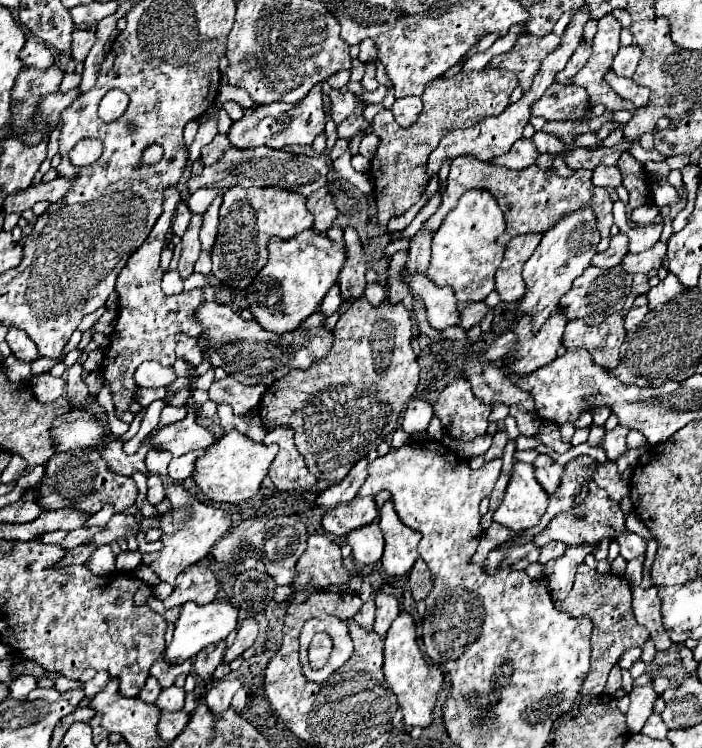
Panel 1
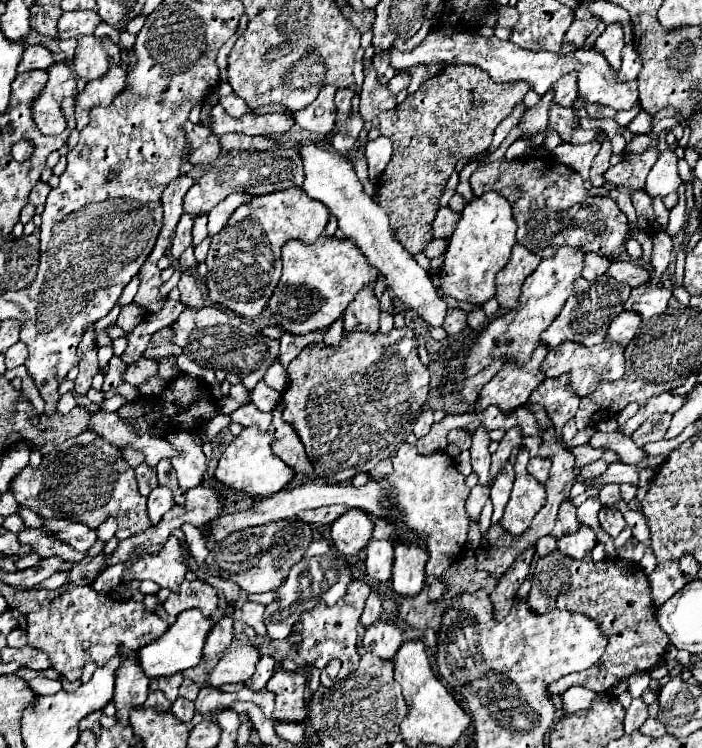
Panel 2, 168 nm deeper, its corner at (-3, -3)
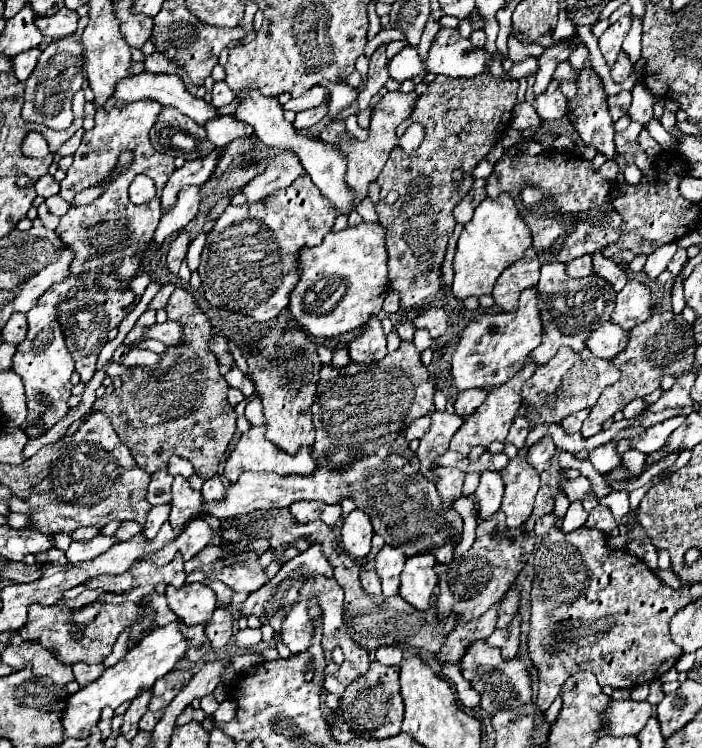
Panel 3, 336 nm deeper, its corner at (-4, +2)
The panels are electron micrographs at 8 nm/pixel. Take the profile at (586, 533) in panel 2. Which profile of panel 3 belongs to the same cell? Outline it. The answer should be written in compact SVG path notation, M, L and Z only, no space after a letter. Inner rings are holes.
M573 501L569 505L565 517L563 517L561 529L565 529L565 533L571 533L571 531L575 531L579 527L585 527L585 519L587 519L587 513L585 513L581 501Z

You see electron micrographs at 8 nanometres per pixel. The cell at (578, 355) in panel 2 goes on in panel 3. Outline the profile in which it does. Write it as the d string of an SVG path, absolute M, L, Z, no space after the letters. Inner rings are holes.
M561 347L557 351L557 355L549 363L537 367L537 371L529 377L527 385L523 387L521 395L523 395L525 405L531 405L531 403L533 405L545 405L545 395L547 393L557 393L555 409L549 409L545 405L545 409L541 413L541 421L543 423L559 423L559 421L563 421L567 415L571 415L575 411L591 409L597 403L601 391L605 387L613 385L615 381L619 381L619 377L621 377L621 371L611 361L593 357L589 349L583 349L583 351L575 353L569 347Z

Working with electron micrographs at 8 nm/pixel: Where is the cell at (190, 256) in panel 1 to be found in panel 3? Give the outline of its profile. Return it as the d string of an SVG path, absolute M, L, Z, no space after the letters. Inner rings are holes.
M177 287L165 307L169 319L181 321L185 325L185 345L167 347L167 351L161 355L161 361L155 367L135 367L131 375L123 377L121 389L115 389L107 399L97 399L93 405L93 411L105 413L119 435L119 439L131 449L131 455L135 457L137 465L145 469L147 473L153 473L167 465L167 459L175 453L179 457L185 457L193 463L197 473L203 479L213 477L219 471L219 463L223 459L223 453L227 449L227 443L231 441L235 433L235 421L237 415L233 413L233 407L227 403L227 383L223 375L219 373L219 361L209 351L211 341L211 323L195 297L183 289Z

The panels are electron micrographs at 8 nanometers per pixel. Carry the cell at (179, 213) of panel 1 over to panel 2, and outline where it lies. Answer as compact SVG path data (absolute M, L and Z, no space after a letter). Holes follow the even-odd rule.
M182 214L178 226L176 226L176 232L174 232L174 240L172 240L172 248L170 248L170 256L174 260L180 258L180 254L192 246L192 224L194 224L194 218L190 214Z

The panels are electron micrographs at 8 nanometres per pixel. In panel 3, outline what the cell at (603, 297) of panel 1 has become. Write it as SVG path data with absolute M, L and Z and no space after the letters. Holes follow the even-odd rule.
M543 263L541 265L541 321L543 321L543 341L533 349L531 357L543 365L547 363L559 347L567 345L575 351L585 349L585 341L593 329L607 323L615 309L615 289L599 275L589 275L583 279L573 279L565 273L563 263Z

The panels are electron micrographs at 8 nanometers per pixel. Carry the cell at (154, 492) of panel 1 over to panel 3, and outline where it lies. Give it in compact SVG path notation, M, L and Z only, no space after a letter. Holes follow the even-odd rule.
M165 503L165 505L155 505L149 511L147 523L145 523L145 529L143 529L143 533L145 533L147 539L153 539L157 535L157 531L161 529L161 525L169 519L169 509L171 509L171 505Z

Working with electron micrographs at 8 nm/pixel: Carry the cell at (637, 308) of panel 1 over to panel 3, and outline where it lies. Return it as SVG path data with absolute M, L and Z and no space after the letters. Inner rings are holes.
M603 323L599 329L595 329L591 335L589 335L589 341L587 341L587 349L595 355L595 357L601 357L601 359L613 359L617 357L627 341L629 341L629 331L625 331L623 327L615 325L615 323Z

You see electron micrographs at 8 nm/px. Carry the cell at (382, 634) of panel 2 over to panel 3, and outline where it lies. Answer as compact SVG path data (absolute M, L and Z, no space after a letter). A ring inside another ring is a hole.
M381 645L377 647L377 659L383 665L399 665L403 659L403 651L399 645Z

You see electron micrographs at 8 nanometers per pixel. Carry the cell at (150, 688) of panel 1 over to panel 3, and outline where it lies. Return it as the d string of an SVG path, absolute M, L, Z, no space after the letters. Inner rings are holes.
M159 709L159 711L147 711L147 713L141 717L141 721L139 721L139 729L151 731L161 717L163 717L163 711L161 711L161 709Z

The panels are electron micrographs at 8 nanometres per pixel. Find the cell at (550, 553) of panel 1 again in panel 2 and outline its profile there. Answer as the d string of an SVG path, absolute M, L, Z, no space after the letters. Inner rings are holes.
M552 534L544 536L544 538L536 544L538 556L546 556L546 554L550 554L550 552L554 552L554 550L556 550L556 536L552 536Z

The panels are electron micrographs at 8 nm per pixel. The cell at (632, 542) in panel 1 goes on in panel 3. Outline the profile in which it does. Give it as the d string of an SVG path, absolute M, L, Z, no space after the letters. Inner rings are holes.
M597 505L597 507L589 513L589 517L587 517L587 521L585 521L585 527L597 527L597 529L601 529L605 535L609 535L609 533L613 533L613 531L617 529L617 521L613 519L613 515L611 515L611 511L609 511L607 507Z

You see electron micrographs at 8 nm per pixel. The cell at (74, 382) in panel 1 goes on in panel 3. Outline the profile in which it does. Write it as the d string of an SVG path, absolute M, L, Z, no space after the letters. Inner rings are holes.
M125 289L125 291L89 291L85 295L79 293L79 295L75 295L75 299L63 301L59 305L57 317L61 321L67 349L73 355L75 371L79 373L81 383L87 383L93 377L97 357L99 357L101 347L107 341L109 329L115 329L121 323L121 319L129 313L131 303L135 303L135 295L131 289Z

